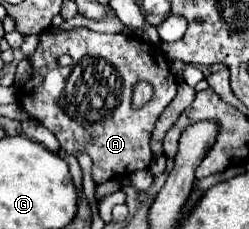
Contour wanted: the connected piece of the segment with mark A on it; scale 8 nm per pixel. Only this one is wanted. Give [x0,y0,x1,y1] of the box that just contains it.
[19,27,177,185]

